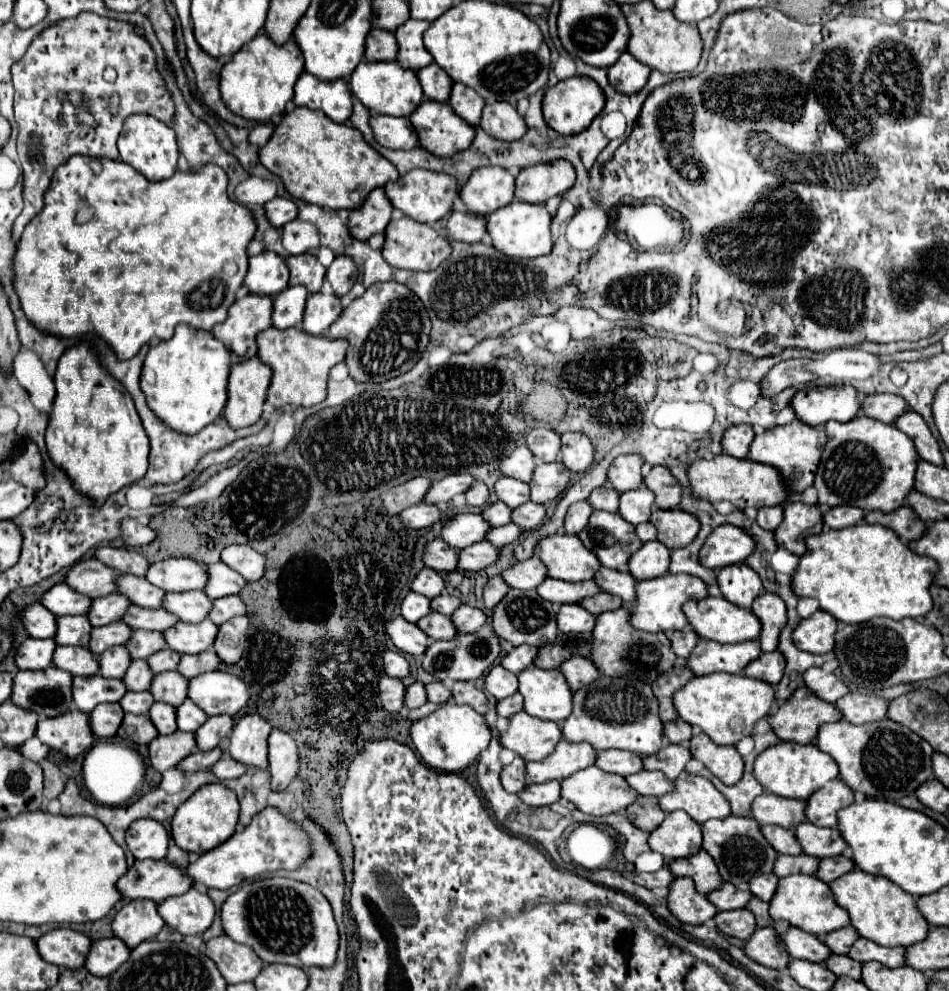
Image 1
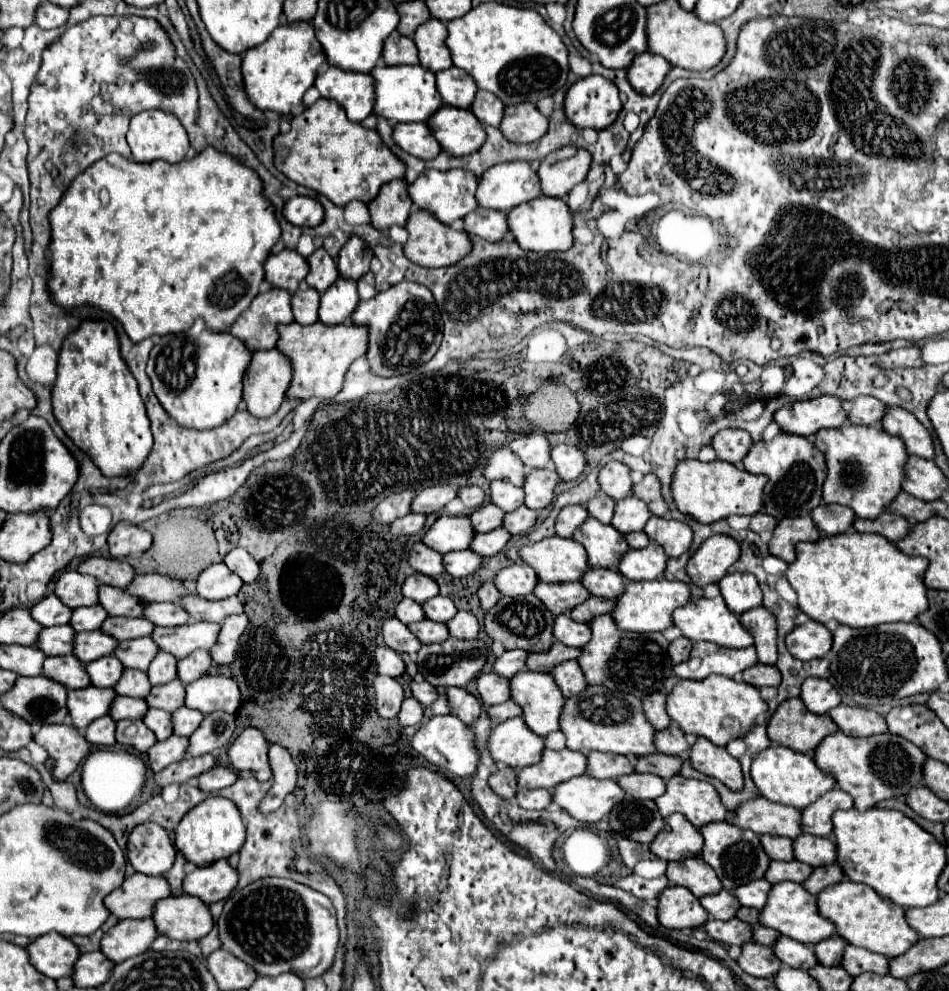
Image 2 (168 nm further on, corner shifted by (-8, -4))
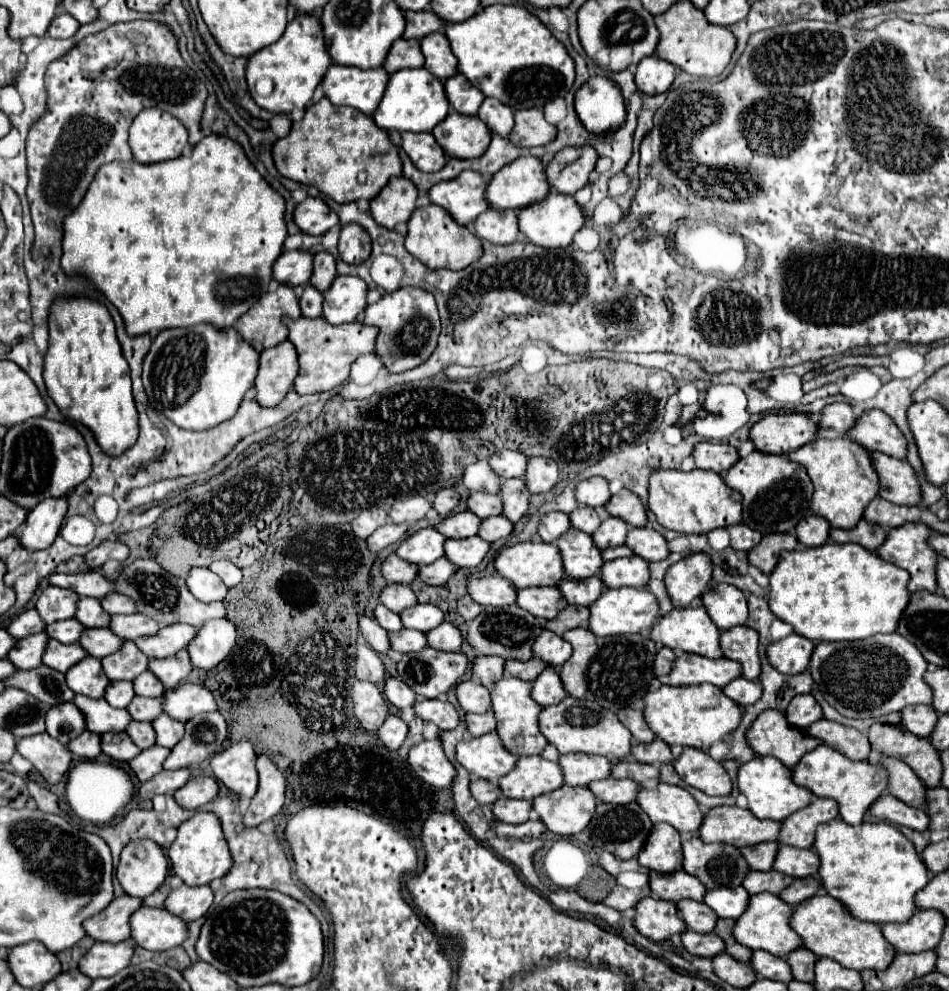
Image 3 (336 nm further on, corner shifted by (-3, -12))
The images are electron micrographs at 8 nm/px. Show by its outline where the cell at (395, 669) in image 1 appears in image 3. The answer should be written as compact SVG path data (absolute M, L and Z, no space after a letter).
M363 647L361 653L355 657L355 677L363 681L371 681L375 685L383 685L385 665L371 647Z

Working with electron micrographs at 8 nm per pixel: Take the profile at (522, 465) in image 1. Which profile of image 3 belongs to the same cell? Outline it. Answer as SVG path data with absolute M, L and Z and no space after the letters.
M477 461L463 469L463 485L469 491L499 493L499 477L491 471L487 461Z

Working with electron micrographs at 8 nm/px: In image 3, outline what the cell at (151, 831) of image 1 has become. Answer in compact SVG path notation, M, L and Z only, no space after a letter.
M149 839L129 843L117 867L117 881L125 895L147 897L161 887L167 877L167 859L163 851Z

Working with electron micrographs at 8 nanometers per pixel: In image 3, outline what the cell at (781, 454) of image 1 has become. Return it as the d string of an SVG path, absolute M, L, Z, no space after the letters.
M753 451L749 457L739 459L727 471L725 485L743 495L743 523L763 535L769 535L769 533L791 533L793 535L795 525L809 513L809 503L813 495L813 483L807 471L799 463L793 463L783 455L763 455L759 451Z

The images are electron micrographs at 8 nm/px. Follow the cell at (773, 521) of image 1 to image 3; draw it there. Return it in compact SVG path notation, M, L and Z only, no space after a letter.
M743 523L727 527L727 531L729 531L729 537L731 537L729 545L735 547L737 551L749 551L751 547L755 547L761 541L759 531L753 531L753 529L745 527Z

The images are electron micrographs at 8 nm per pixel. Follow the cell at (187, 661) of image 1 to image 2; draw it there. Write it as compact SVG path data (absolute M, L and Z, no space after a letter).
M204 649L194 651L192 655L178 661L178 679L184 685L188 685L194 679L200 679L200 675L206 675L212 665L214 663L212 663L212 657L208 655L208 651L204 651Z

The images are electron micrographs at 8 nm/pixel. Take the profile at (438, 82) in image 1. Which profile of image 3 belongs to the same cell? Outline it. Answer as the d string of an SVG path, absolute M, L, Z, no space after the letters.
M461 73L445 79L445 93L451 107L463 115L475 115L485 95Z

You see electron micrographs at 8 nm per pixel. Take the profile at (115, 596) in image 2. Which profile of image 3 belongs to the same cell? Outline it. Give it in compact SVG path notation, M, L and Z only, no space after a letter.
M91 597L79 599L75 619L79 619L79 623L83 623L83 627L87 627L87 629L109 627L109 615L103 611L101 603L97 599L91 599Z

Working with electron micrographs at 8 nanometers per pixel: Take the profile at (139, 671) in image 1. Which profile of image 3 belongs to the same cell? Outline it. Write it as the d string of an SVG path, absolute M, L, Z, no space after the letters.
M111 681L107 691L105 691L105 701L111 705L111 707L127 707L131 703L131 699L135 697L135 691L133 691L133 683L131 681Z

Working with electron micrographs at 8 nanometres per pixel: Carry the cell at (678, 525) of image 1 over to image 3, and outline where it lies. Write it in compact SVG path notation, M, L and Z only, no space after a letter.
M649 525L645 527L631 527L627 533L627 547L631 547L631 551L647 561L661 561L669 555L669 547L667 541L663 539L661 533L657 533L655 529L651 529Z

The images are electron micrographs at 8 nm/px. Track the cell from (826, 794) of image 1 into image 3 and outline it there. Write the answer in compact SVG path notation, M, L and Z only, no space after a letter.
M815 797L805 809L781 821L777 843L809 849L815 839L815 827L835 819L837 815L839 815L837 803L833 803L831 799Z

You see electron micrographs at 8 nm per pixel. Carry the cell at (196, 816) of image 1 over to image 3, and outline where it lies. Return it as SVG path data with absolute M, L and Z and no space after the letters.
M195 813L191 819L181 823L177 831L177 839L169 847L169 861L171 861L173 875L177 875L189 887L209 885L213 879L227 875L233 859L219 819L213 813Z

